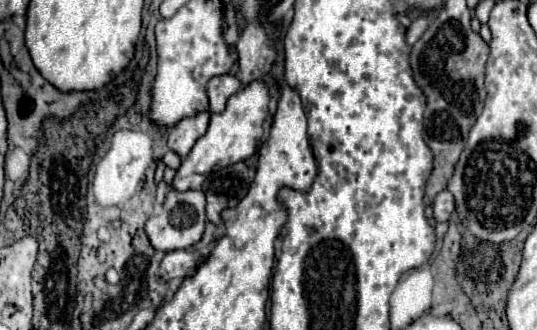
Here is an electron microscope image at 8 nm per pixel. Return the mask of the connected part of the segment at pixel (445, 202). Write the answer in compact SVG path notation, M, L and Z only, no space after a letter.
M441 191L433 201L433 217L435 217L435 221L447 221L453 211L455 211L453 195L449 191Z

